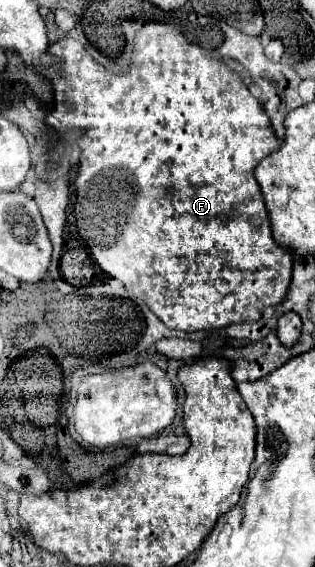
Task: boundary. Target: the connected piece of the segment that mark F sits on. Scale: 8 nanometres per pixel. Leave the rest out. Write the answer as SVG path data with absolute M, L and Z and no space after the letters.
M145 23L145 25L141 27L141 31L139 31L137 37L135 37L133 67L131 67L125 75L113 75L113 73L105 71L99 63L95 63L95 59L85 51L85 47L83 47L79 41L71 39L71 37L63 37L63 39L59 39L57 43L53 43L51 49L49 49L49 53L55 53L55 55L63 57L63 63L61 63L57 69L55 69L55 67L49 69L49 73L47 73L47 79L51 79L53 89L55 89L55 109L47 115L45 121L47 121L55 131L59 131L59 133L67 133L67 131L75 131L75 129L83 131L83 135L79 137L81 161L79 161L79 171L77 171L77 177L75 177L75 191L77 191L77 199L75 199L75 215L77 215L77 229L79 229L79 235L81 235L83 241L87 243L87 247L89 247L89 251L91 251L91 257L101 265L101 269L107 271L111 277L119 279L119 281L125 285L125 289L127 289L129 293L133 293L133 295L137 295L139 299L143 299L145 305L147 305L147 307L149 307L149 309L151 309L151 311L153 311L153 313L155 313L155 315L157 315L169 329L179 329L179 331L201 331L201 329L209 329L209 331L211 331L211 329L221 329L221 327L227 327L227 325L233 325L233 323L259 321L261 315L263 315L263 309L265 309L265 307L275 307L275 305L279 305L279 303L283 301L283 297L287 295L287 289L289 289L289 283L291 283L293 257L291 257L291 253L285 253L283 247L277 247L277 243L273 243L273 235L271 235L271 227L269 227L269 221L267 221L265 203L263 203L263 199L261 199L261 191L259 191L257 181L255 181L255 177L253 177L253 169L255 169L255 165L257 165L263 157L267 157L269 153L273 153L275 149L279 149L279 141L277 141L277 137L275 137L275 133L273 133L273 129L271 129L271 121L269 121L267 113L261 109L259 101L249 93L249 89L241 83L239 75L233 73L227 65L223 65L223 63L215 57L215 51L209 51L209 49L203 49L203 47L199 47L199 45L191 45L191 43L187 43L185 37L183 37L177 29L173 29L171 25L165 25L165 23Z

